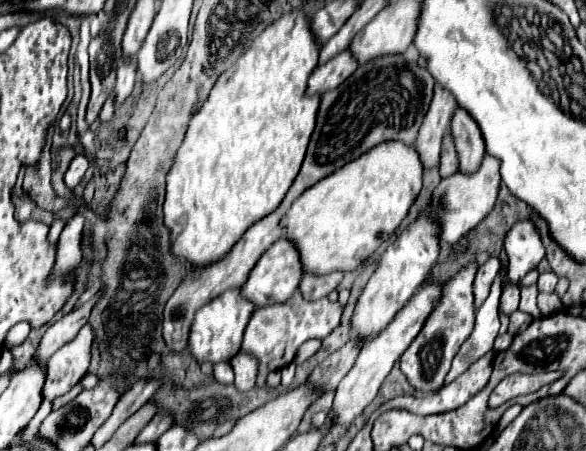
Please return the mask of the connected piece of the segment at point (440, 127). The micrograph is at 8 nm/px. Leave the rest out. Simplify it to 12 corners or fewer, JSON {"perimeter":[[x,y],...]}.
{"perimeter":[[436,85],[414,145],[424,169],[438,167],[442,135],[456,109]]}

